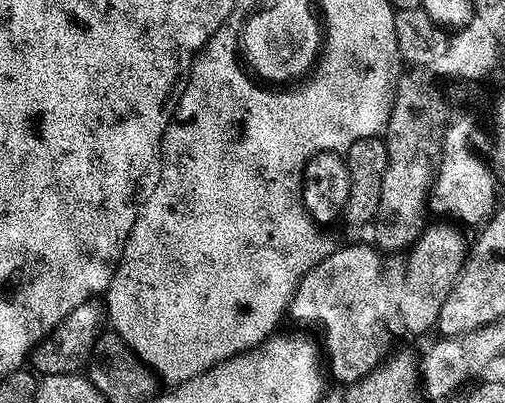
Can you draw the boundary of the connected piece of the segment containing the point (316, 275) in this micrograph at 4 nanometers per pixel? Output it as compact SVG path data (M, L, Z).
M428 225L423 235L410 247L410 274L407 276L406 286L389 288L379 276L377 260L381 254L372 245L342 245L302 278L291 302L290 315L331 333L331 350L335 362L373 362L375 366L370 371L372 374L387 370L387 362L395 362L399 354L407 354L411 362L420 362L418 351L412 344L415 336L421 335L430 327L432 329L438 323L441 304L445 304L449 292L455 287L463 265L467 262L468 253L469 242L463 239L463 234L457 227Z

